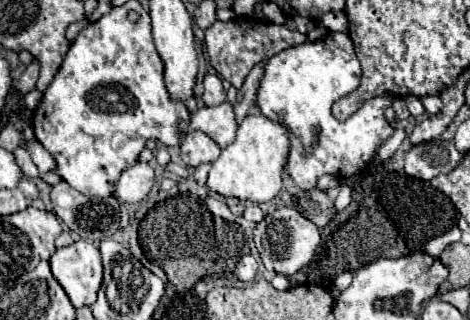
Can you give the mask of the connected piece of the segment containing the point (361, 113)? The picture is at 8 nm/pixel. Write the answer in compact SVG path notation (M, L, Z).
M330 32L324 40L304 42L268 60L258 90L258 108L266 118L288 130L290 154L284 168L300 190L312 190L322 174L338 178L354 176L366 164L374 162L378 146L392 136L394 128L384 118L384 110L394 102L392 94L388 94L388 102L380 102L380 98L364 102L362 108L344 122L332 116L332 104L354 92L358 84L360 62L350 36L342 32Z

